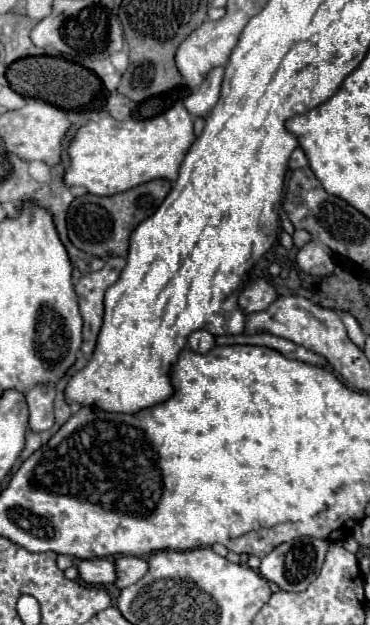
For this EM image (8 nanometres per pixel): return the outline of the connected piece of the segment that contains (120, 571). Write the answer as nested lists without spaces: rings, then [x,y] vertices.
[[[118,557],[114,561],[114,565],[116,565],[114,585],[118,589],[124,589],[124,587],[136,583],[148,571],[148,563],[142,557]]]

